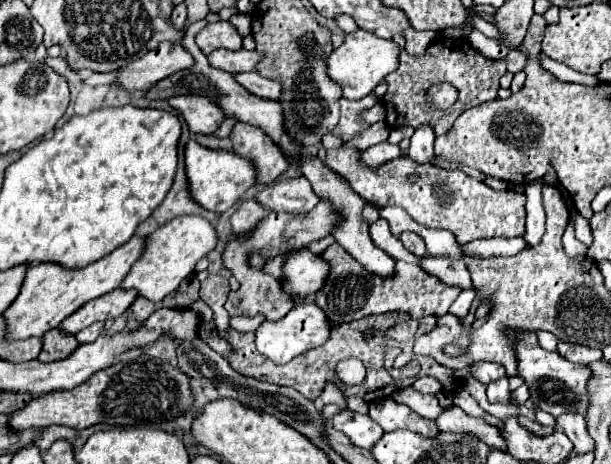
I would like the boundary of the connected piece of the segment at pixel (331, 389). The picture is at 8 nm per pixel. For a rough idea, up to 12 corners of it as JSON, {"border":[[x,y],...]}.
{"border":[[328,382],[320,400],[324,404],[346,406],[346,394]]}

